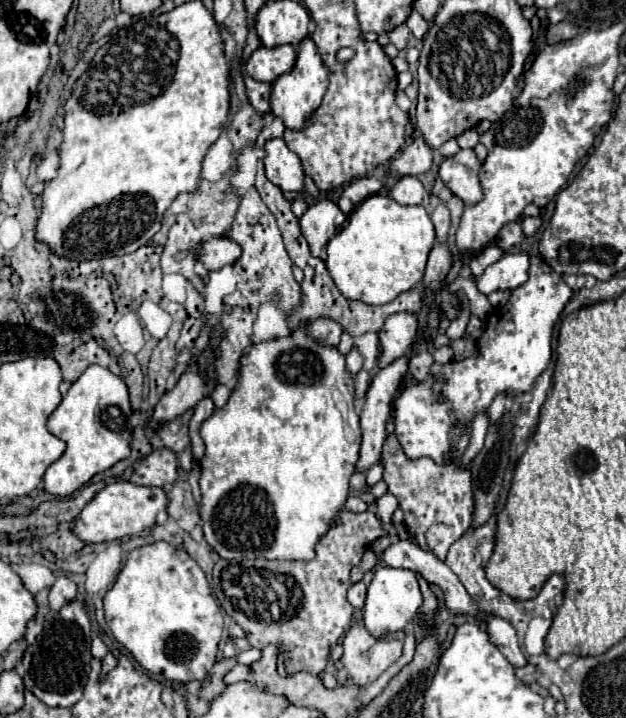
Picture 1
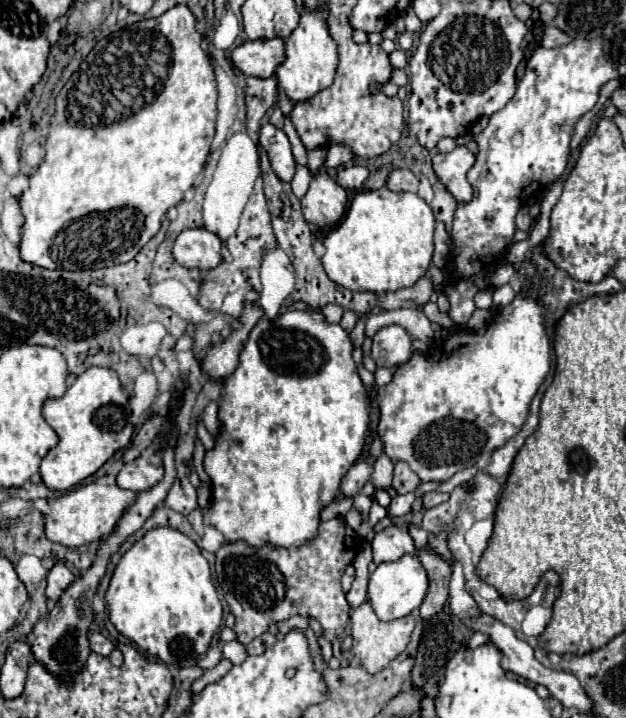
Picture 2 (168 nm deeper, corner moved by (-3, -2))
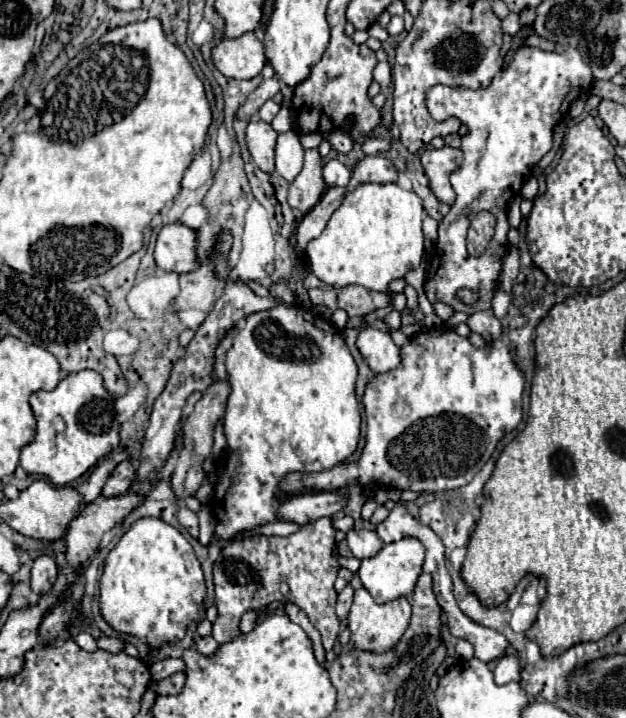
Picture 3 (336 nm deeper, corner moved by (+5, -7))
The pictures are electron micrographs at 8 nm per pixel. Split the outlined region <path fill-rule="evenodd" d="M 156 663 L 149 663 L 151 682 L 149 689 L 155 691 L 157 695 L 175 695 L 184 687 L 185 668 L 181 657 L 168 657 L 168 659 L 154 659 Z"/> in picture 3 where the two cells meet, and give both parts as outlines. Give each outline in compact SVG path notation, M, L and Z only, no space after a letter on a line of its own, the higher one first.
M168 657L168 659L159 660L154 659L156 663L149 663L149 670L151 675L151 680L158 681L159 679L164 679L170 677L176 672L183 672L185 665L181 657Z
M176 672L170 677L159 679L149 683L149 689L155 691L157 695L175 695L184 687L185 675L183 672Z

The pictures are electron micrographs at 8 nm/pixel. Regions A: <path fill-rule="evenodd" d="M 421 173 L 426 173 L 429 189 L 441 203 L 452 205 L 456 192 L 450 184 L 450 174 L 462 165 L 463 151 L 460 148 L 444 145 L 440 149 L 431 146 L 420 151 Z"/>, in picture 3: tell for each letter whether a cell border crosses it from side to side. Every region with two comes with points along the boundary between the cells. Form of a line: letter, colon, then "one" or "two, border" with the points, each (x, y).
A: one

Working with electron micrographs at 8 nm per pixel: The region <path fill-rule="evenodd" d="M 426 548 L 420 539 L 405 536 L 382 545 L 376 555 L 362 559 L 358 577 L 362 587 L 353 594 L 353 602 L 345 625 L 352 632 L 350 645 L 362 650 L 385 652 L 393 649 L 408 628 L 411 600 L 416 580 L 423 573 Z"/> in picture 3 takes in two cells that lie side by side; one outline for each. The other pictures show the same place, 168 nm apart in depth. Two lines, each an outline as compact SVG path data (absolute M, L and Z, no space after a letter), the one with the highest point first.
M405 536L392 543L382 545L376 555L362 559L358 569L358 577L363 587L370 592L376 603L384 604L400 596L411 596L416 580L423 573L426 548L420 539Z
M365 587L356 589L345 625L352 632L350 645L362 650L385 652L393 649L408 628L411 619L411 600L409 596L400 596L389 603L379 604Z

